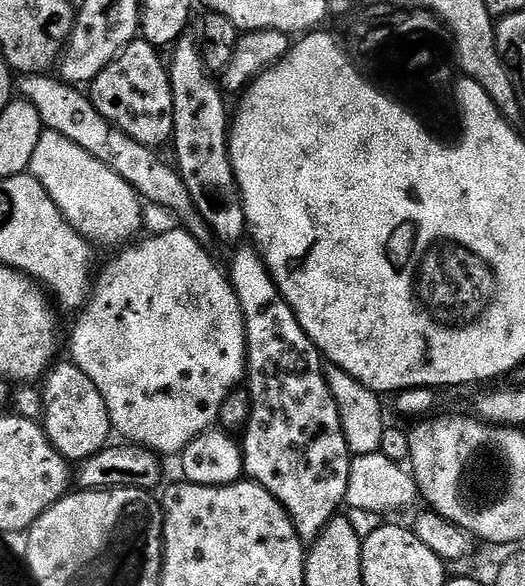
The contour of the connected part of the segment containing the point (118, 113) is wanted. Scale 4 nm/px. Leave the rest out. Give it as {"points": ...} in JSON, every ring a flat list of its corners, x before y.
{"points":[[135,40,127,47,99,75,90,83,90,97,98,112,106,116,126,136,138,140,143,146,160,148,163,142,171,143,176,129,176,115,174,96,172,95,172,76,169,67,159,49,143,40]]}

